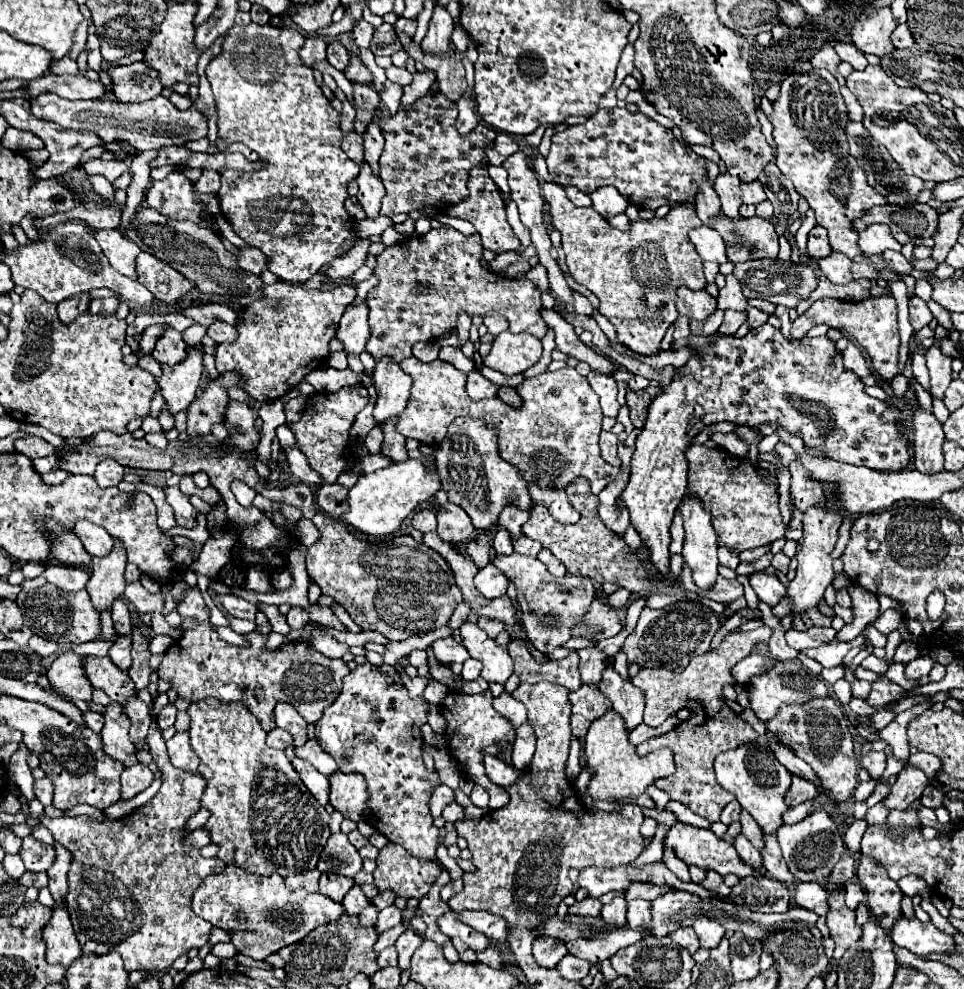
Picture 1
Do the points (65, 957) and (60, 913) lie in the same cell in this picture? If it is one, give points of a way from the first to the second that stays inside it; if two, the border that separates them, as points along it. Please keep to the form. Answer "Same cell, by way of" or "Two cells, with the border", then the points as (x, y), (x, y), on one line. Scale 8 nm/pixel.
Same cell, by way of (60, 950)

